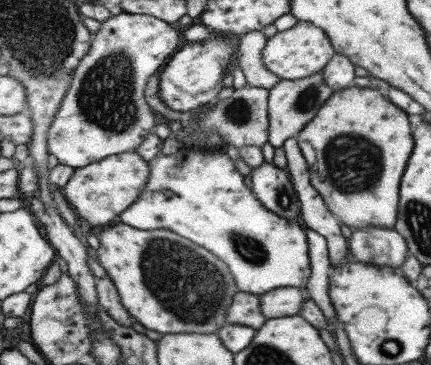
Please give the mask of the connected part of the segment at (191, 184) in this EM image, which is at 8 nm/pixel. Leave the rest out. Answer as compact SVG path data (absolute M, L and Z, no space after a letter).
M205 146L202 150L189 149L187 151L180 151L171 156L164 156L164 154L156 155L151 161L152 174L149 176L149 184L145 186L143 193L141 194L138 201L134 202L133 207L126 210L121 216L121 223L129 224L133 227L138 227L139 229L150 229L150 230L160 230L166 229L175 232L176 234L182 235L184 238L189 238L192 242L198 243L200 246L206 248L212 252L212 254L218 255L233 271L234 278L237 279L237 285L240 291L244 291L250 294L261 295L264 293L270 293L274 289L285 289L286 287L298 288L306 287L309 284L309 278L313 273L313 267L311 266L311 256L309 253L309 235L296 220L290 220L282 216L278 216L276 212L268 210L264 204L262 204L261 199L257 197L253 189L248 188L246 184L246 178L238 172L235 162L228 154L222 154L219 152L219 147Z

